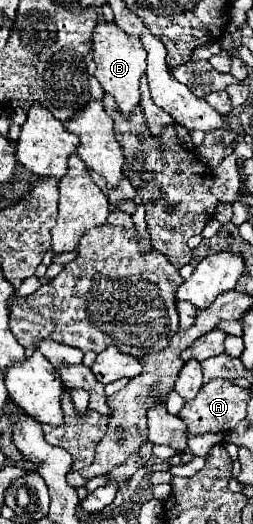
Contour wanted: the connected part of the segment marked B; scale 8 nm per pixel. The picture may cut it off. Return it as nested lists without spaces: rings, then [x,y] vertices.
[[[100,23],[98,31],[94,31],[94,63],[96,63],[96,79],[100,81],[106,95],[112,95],[118,111],[124,117],[130,117],[134,107],[140,103],[140,91],[138,83],[140,77],[146,73],[146,51],[142,49],[142,43],[136,37],[126,37],[126,33],[120,33],[120,29],[114,23]]]

